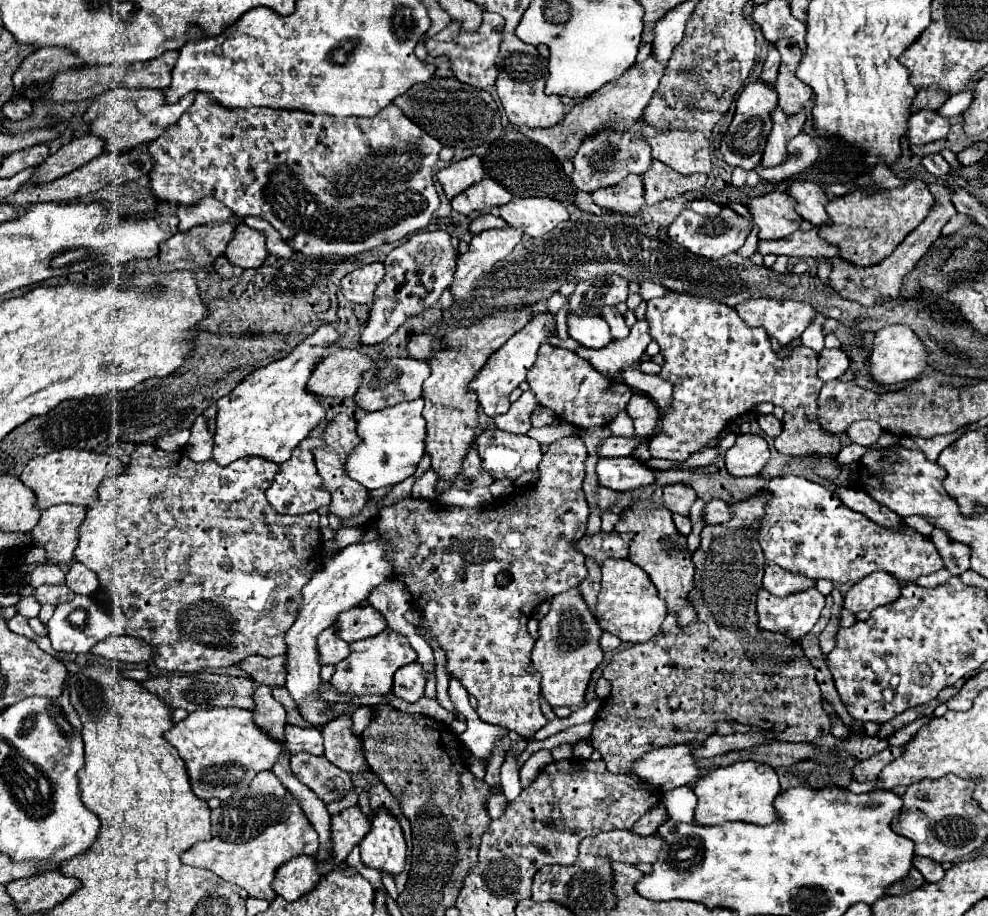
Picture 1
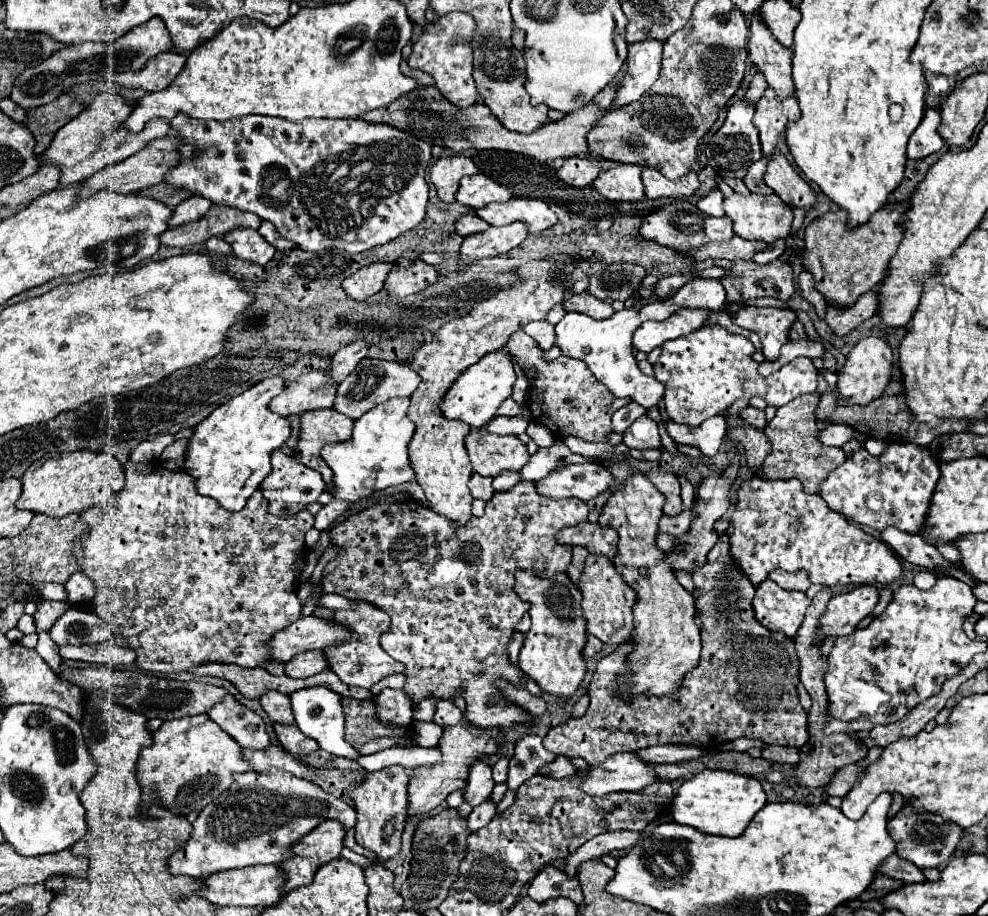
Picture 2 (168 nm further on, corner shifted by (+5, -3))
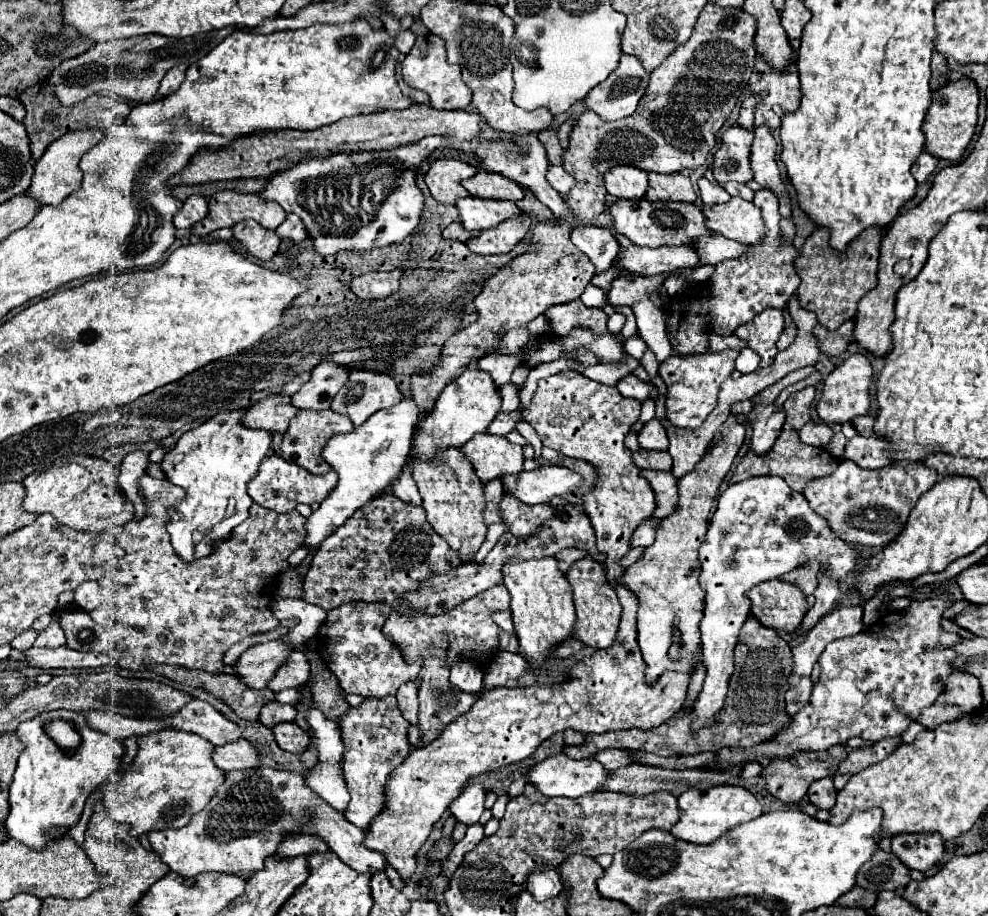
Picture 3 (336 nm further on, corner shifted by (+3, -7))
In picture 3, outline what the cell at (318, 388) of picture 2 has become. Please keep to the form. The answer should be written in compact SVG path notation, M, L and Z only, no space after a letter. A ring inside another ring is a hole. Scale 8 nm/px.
M267 395L265 399L247 407L247 411L241 417L241 423L249 429L265 429L269 433L285 433L291 417L295 417L297 411L299 409L295 409L291 405L289 397Z

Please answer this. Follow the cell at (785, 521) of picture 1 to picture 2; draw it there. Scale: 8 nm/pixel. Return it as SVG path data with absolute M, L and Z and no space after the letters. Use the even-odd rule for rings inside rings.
M753 477L741 483L737 491L737 509L731 515L733 529L729 531L731 539L731 555L737 565L751 577L753 585L759 585L769 571L785 569L785 571L807 571L811 583L821 583L827 587L837 585L891 585L895 579L903 575L901 559L891 551L891 547L877 537L865 533L859 525L851 523L841 513L827 507L821 495L805 493L799 479L773 481L763 477Z

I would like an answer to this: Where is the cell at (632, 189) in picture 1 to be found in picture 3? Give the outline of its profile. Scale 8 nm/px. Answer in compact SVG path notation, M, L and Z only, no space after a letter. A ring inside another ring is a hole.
M619 165L605 173L607 193L615 199L643 199L647 185L647 171L631 165Z

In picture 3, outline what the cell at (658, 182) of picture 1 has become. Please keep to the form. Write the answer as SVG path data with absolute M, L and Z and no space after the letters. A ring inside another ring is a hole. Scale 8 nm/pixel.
M649 173L649 187L645 193L647 201L695 201L695 191L685 173L673 173L673 175L659 175Z

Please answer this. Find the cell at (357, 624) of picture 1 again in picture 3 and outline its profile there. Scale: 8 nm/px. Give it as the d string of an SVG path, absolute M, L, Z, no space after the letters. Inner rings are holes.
M281 639L267 641L261 645L255 645L247 649L239 661L235 663L235 675L251 689L263 689L273 673L277 671L277 665L291 653L291 647L285 645Z

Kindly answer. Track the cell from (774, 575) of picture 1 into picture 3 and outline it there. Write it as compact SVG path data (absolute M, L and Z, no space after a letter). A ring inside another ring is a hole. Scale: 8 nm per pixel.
M809 561L803 567L797 567L797 569L789 571L789 573L785 573L781 579L801 587L803 593L813 595L813 591L817 589L817 571L819 571L819 563L817 561Z

